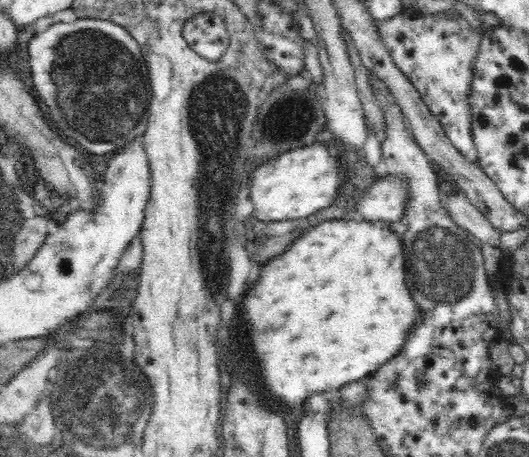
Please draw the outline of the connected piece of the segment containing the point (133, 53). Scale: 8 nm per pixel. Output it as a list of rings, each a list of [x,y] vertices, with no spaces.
[[[90,17],[84,18],[84,20],[78,20],[74,24],[52,24],[50,28],[44,28],[42,32],[38,34],[32,34],[32,42],[30,42],[30,68],[32,72],[32,80],[34,80],[35,90],[40,90],[40,96],[46,100],[46,104],[50,106],[52,110],[52,116],[58,124],[59,130],[66,132],[66,136],[72,136],[74,140],[78,140],[82,144],[82,148],[94,152],[94,154],[106,154],[106,152],[116,152],[121,150],[127,143],[127,140],[131,141],[138,136],[143,136],[148,128],[148,120],[150,116],[149,104],[152,97],[151,84],[148,80],[149,71],[146,70],[144,64],[142,48],[140,43],[136,40],[136,37],[124,28],[124,25],[116,23],[110,19],[104,17]]]

